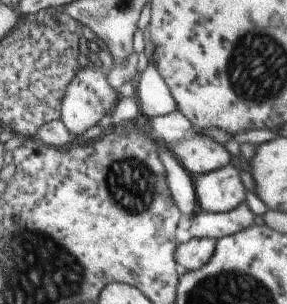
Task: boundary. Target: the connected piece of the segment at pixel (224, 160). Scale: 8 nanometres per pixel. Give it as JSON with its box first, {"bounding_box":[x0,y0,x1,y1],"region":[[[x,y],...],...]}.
{"bounding_box":[172,130,233,176],"region":[[[195,130],[189,138],[181,140],[172,149],[179,163],[191,176],[203,176],[219,168],[225,168],[233,160],[225,146],[200,130]]]}

